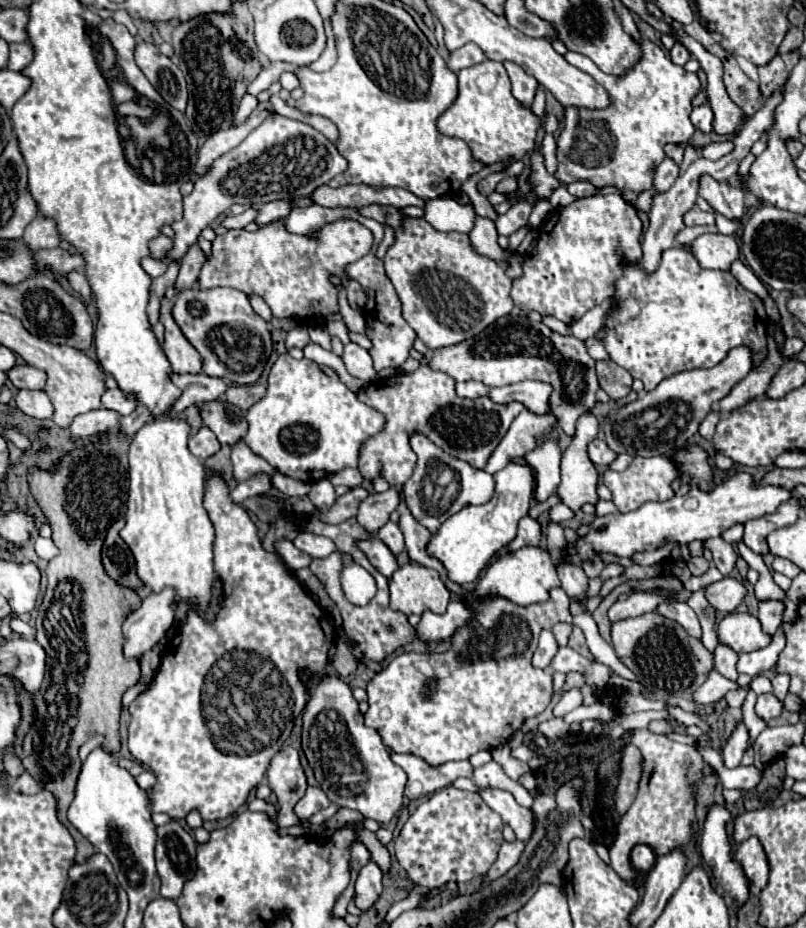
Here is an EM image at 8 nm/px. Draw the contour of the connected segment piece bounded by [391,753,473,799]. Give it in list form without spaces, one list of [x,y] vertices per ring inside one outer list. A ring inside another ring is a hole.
[[[391,755],[393,763],[397,763],[409,777],[405,785],[405,795],[409,799],[419,799],[423,795],[435,793],[437,789],[453,785],[457,777],[471,777],[473,767],[469,761],[447,761],[443,765],[427,765],[421,757],[415,755]]]

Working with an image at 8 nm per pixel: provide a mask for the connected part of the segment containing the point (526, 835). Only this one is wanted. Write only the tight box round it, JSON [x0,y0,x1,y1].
[479,787,535,841]

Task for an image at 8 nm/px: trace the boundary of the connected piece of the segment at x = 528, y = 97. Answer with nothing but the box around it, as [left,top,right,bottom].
[503,61,537,105]

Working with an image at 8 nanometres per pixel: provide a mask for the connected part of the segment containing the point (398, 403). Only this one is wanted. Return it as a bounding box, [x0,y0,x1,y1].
[357,365,523,485]

